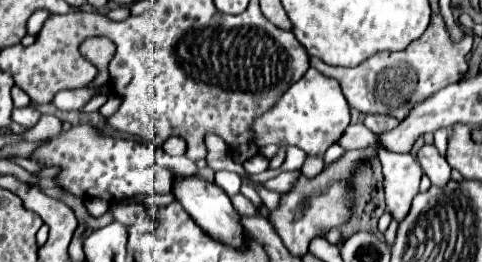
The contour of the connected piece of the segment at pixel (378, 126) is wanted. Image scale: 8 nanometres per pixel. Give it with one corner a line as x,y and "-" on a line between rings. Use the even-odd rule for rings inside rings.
369,114
365,116
363,124
373,132
373,134
381,134
385,130
391,130
399,124
397,118
391,118
391,116
379,116
379,114

